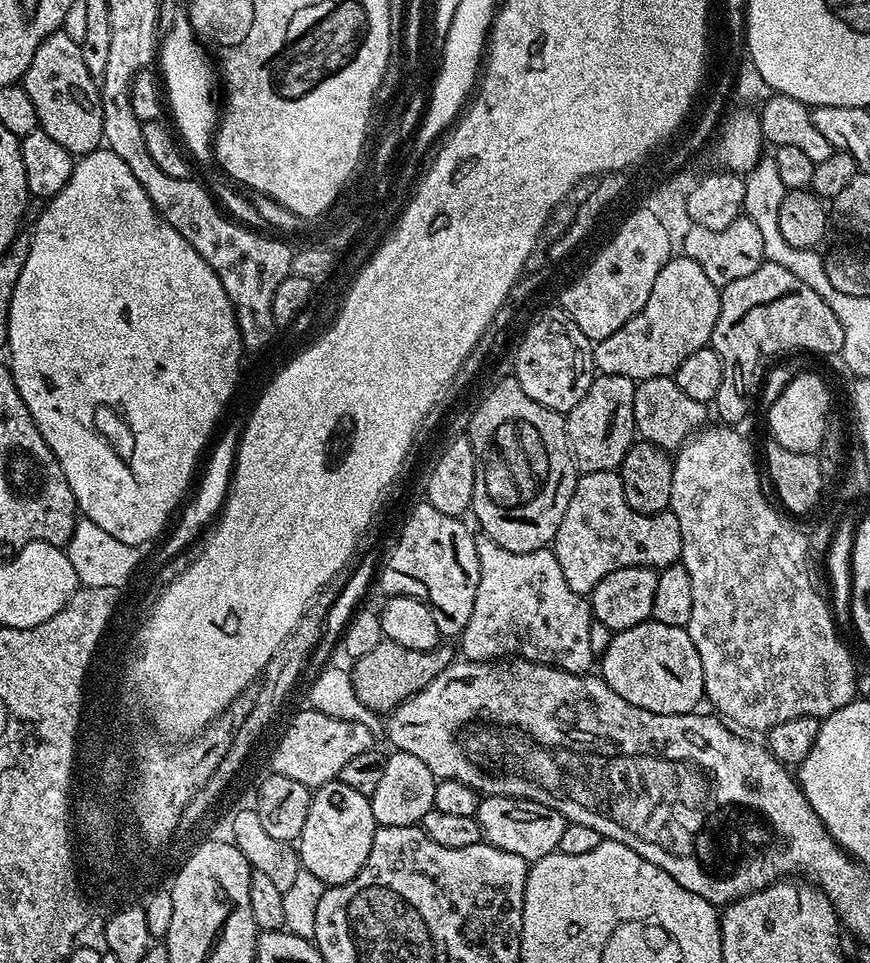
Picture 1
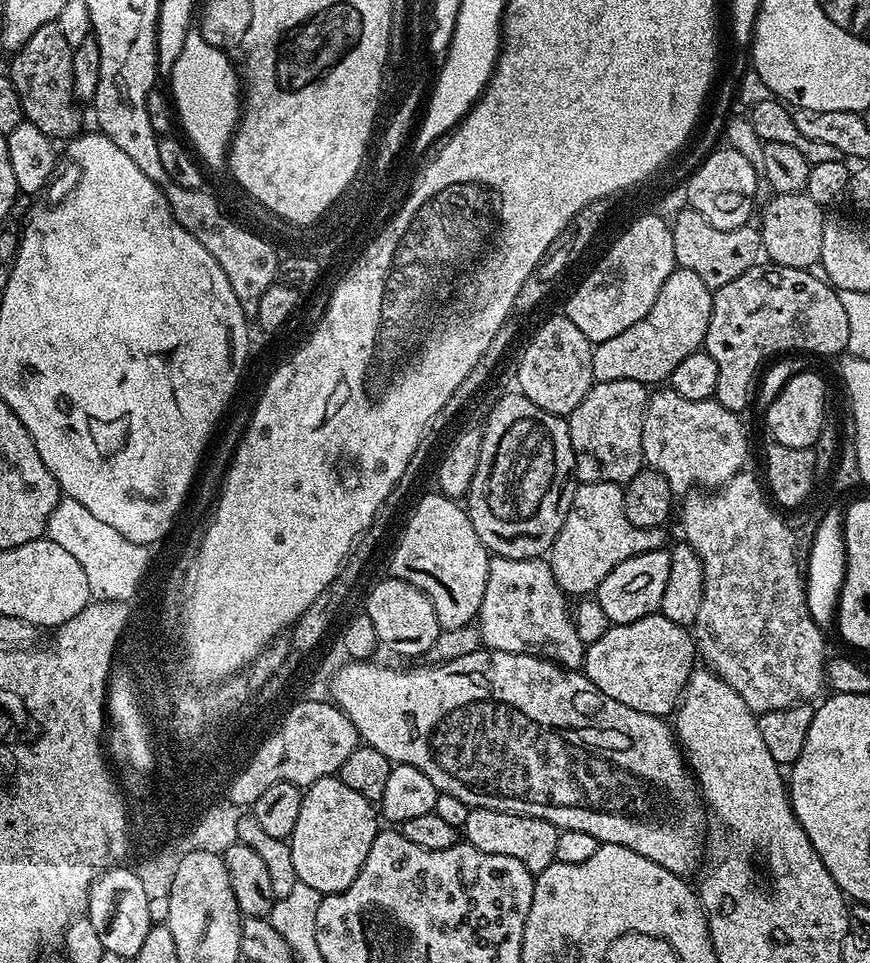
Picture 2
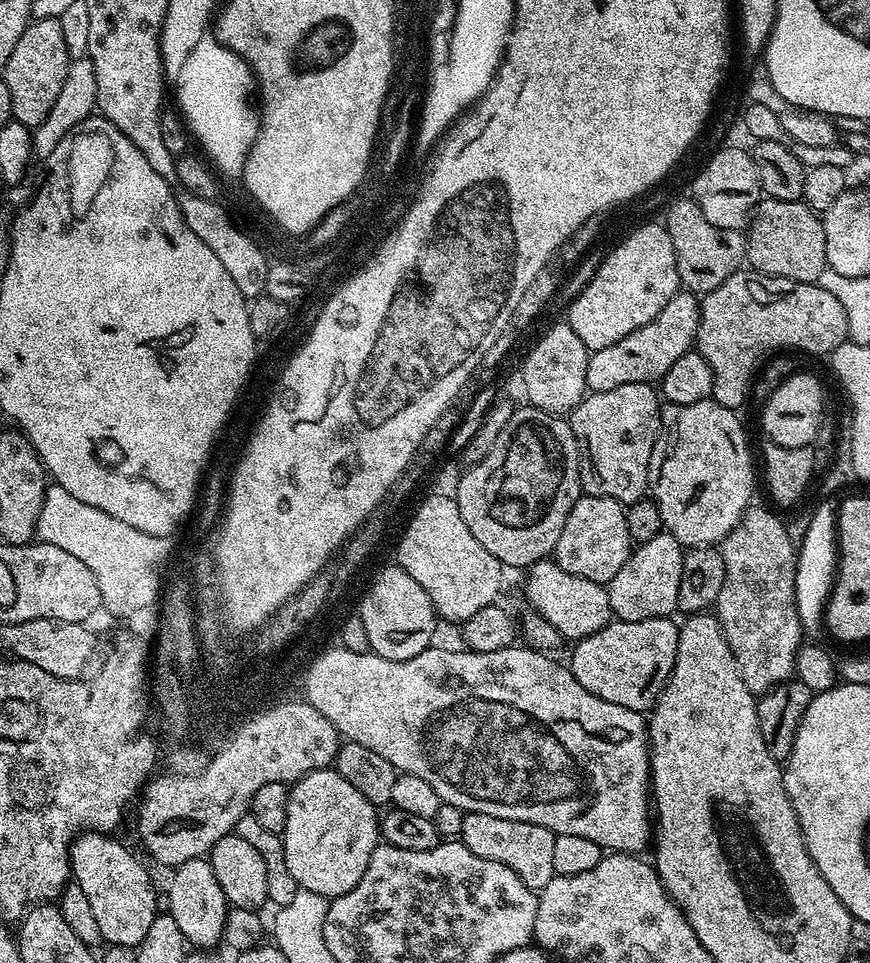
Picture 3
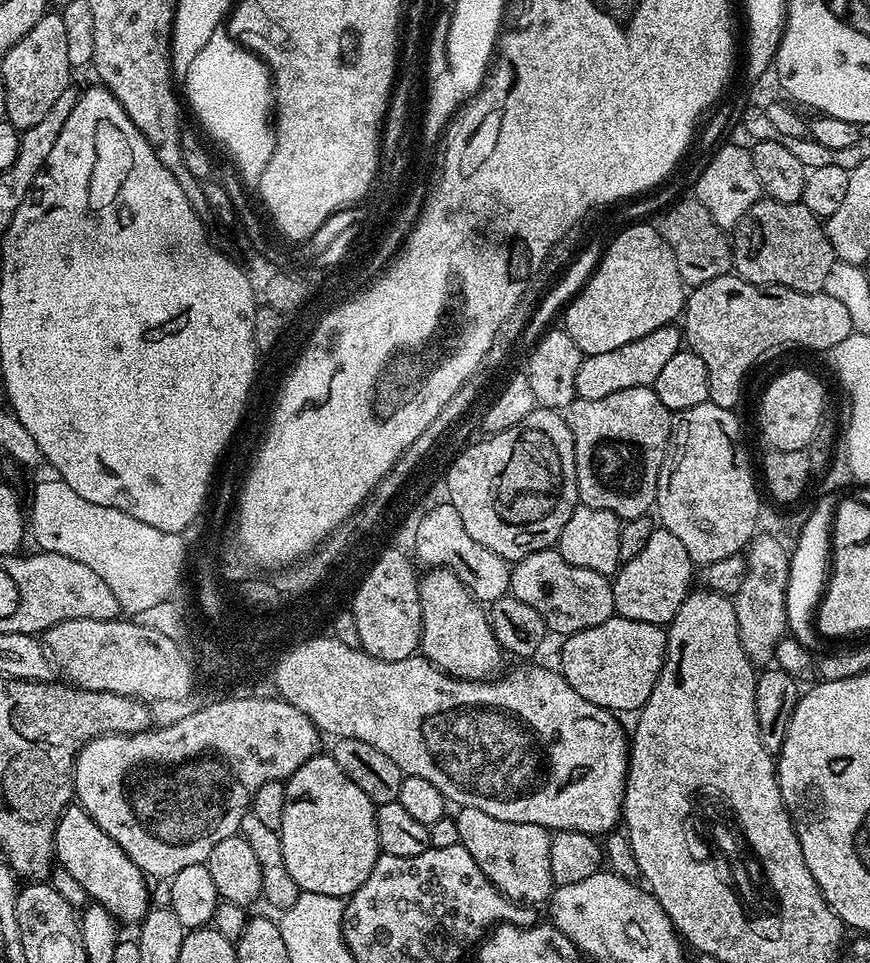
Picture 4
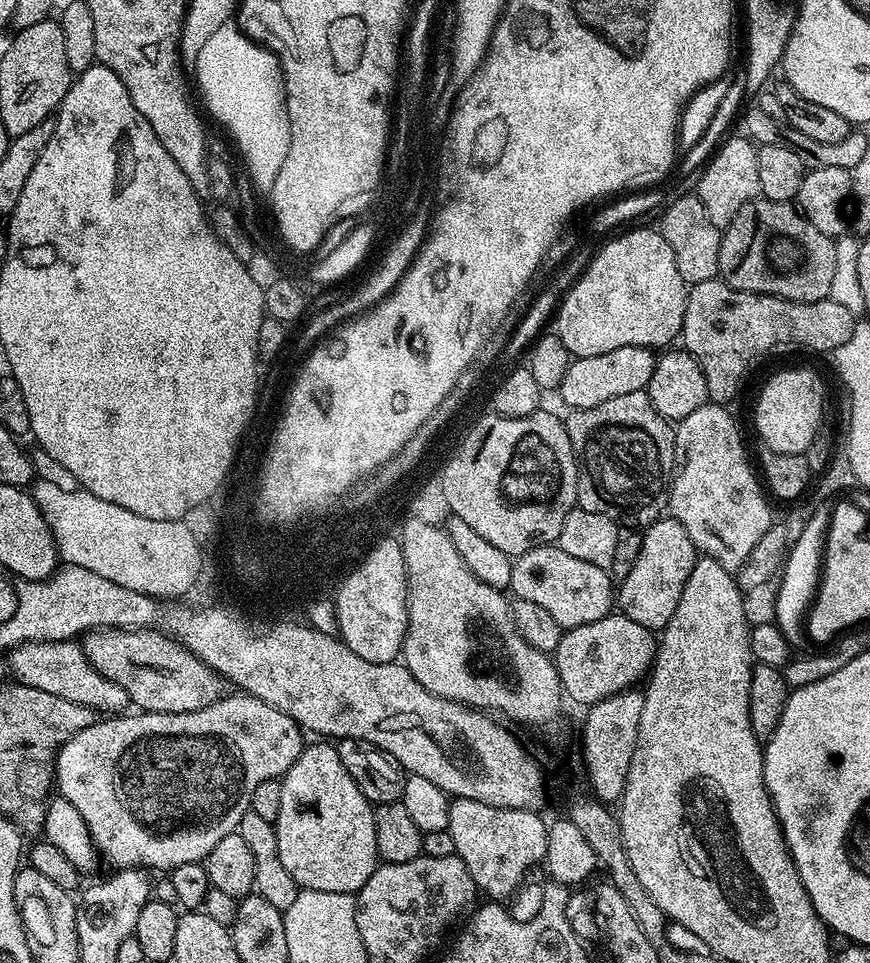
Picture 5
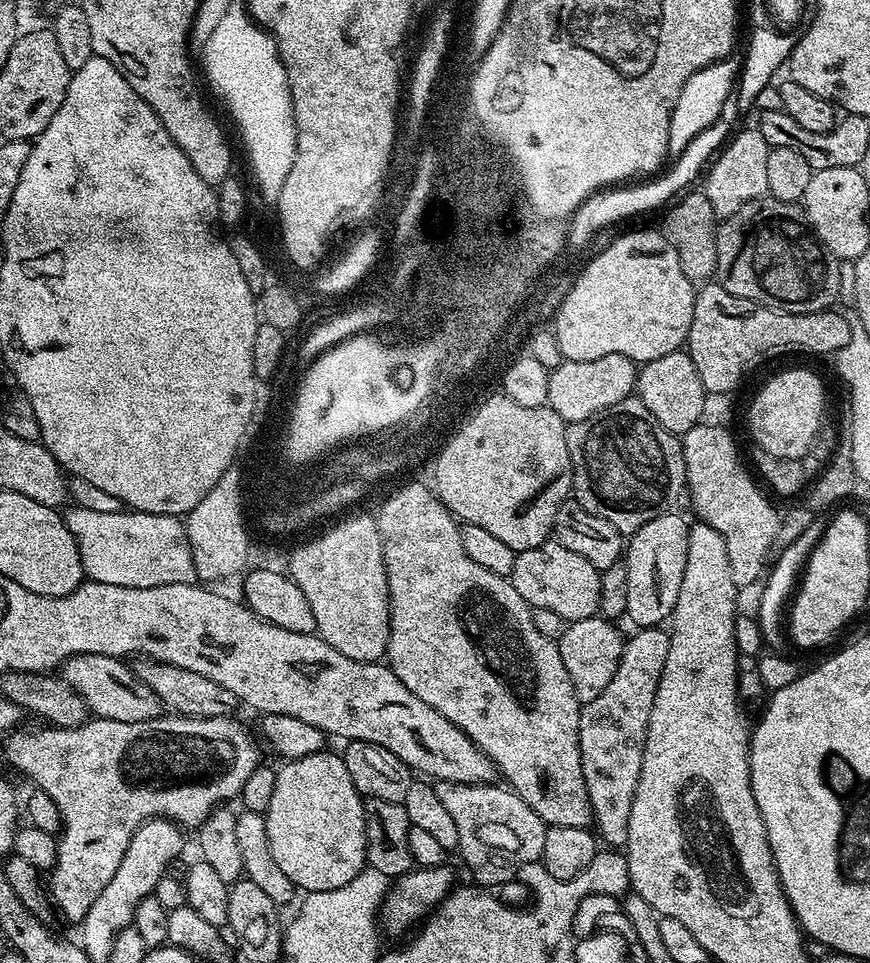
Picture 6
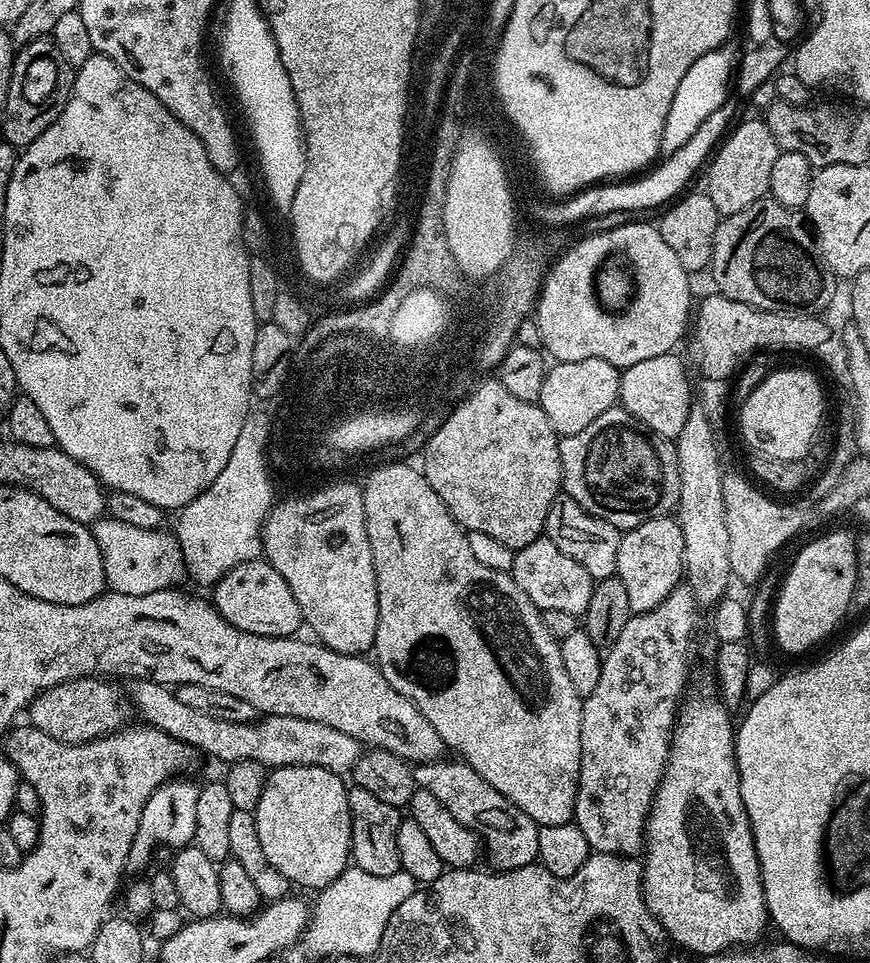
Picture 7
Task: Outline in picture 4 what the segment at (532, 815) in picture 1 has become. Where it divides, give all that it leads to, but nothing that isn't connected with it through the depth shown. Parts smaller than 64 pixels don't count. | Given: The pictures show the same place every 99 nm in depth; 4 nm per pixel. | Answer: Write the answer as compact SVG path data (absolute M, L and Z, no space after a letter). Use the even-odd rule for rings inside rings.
M460 808L454 819L458 826L459 844L463 846L478 862L478 870L494 882L494 886L503 896L509 896L515 904L525 906L540 906L540 903L551 901L554 891L552 875L550 874L550 842L552 832L547 828L530 822L502 822L498 818L490 818L490 814L482 814L477 808Z

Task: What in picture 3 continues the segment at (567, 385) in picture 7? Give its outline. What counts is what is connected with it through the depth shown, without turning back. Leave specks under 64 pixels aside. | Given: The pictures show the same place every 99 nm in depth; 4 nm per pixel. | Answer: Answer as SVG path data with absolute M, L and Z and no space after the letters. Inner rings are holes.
M681 290L658 310L658 314L646 326L638 326L634 334L626 334L614 346L606 346L602 350L591 353L586 366L586 386L588 392L615 390L618 386L631 384L655 385L674 366L682 354L693 351L698 322L700 321L700 300L697 293Z

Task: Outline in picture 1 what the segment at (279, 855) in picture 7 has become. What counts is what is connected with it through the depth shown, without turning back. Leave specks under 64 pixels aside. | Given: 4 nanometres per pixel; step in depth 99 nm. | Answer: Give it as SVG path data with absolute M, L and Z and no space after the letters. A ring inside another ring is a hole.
M338 778L326 782L313 791L310 814L306 814L306 826L302 826L298 841L301 869L314 874L326 886L350 882L370 858L377 827L369 797L358 794Z

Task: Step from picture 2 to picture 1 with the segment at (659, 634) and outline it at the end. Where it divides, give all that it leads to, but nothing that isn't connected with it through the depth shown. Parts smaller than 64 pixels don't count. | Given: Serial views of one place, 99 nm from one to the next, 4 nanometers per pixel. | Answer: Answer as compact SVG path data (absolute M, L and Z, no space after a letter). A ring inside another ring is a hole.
M651 618L613 635L610 646L599 657L598 675L618 698L654 714L681 716L695 712L701 707L700 700L702 704L705 699L702 658L698 658L687 628L662 626Z

